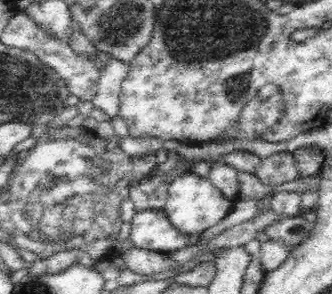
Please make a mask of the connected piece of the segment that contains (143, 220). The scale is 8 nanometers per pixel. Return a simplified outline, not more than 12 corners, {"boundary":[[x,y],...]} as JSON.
{"boundary":[[161,210],[131,219],[134,245],[166,253],[200,241],[181,231]]}

